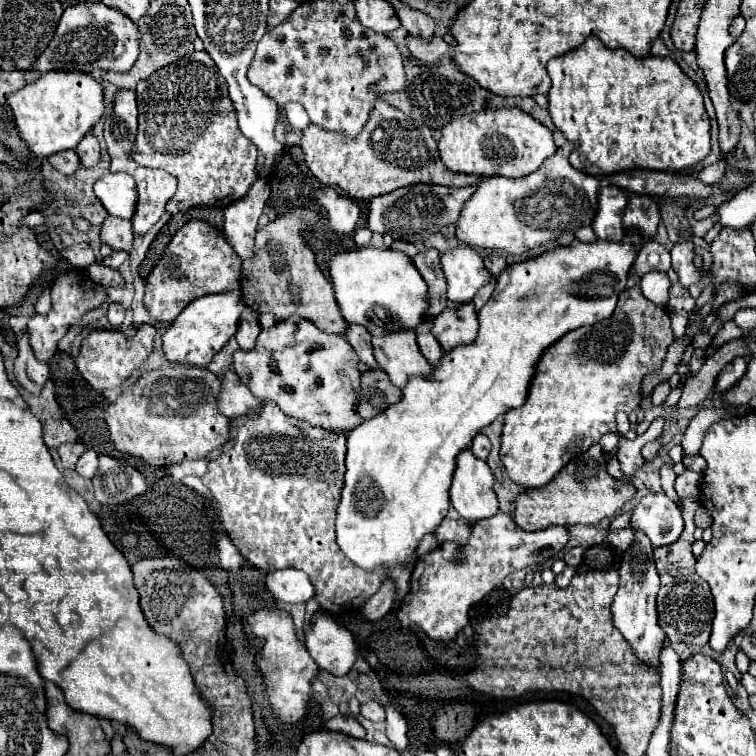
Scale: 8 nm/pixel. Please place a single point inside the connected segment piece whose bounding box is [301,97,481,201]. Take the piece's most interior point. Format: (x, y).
(392, 151)

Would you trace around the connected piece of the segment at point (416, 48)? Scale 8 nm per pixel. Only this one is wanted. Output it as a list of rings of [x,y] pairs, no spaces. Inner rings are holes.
[[[409,35],[407,37],[407,49],[413,57],[417,57],[421,61],[439,61],[441,57],[447,55],[449,45],[439,35],[435,35],[433,41],[423,41],[423,43],[421,43],[421,37]]]

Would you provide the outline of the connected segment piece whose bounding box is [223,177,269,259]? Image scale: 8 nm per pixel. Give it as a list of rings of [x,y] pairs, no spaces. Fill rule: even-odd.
[[[259,177],[249,193],[225,207],[225,225],[223,231],[227,241],[237,251],[241,259],[253,257],[253,239],[257,231],[257,221],[263,213],[263,205],[269,199],[269,185],[263,177]]]

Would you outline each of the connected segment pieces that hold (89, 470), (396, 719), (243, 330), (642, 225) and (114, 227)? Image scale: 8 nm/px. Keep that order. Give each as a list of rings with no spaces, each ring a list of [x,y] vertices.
[[[87,449],[87,451],[79,457],[75,471],[77,471],[81,477],[91,479],[91,477],[95,475],[95,471],[97,471],[97,453],[91,451],[91,449]]]
[[[393,705],[383,706],[385,713],[387,713],[387,725],[385,725],[385,735],[391,741],[391,747],[397,749],[399,753],[405,751],[407,747],[407,721],[403,717],[403,713],[393,707]]]
[[[245,309],[241,313],[241,319],[239,319],[239,329],[235,333],[235,339],[239,343],[241,349],[253,349],[255,341],[257,341],[257,333],[261,333],[261,327],[259,327],[259,321],[257,321],[257,313],[253,309]]]
[[[629,195],[623,213],[623,225],[627,229],[637,229],[645,239],[651,239],[657,233],[659,219],[659,205],[649,195]]]
[[[107,217],[101,227],[101,241],[109,245],[113,251],[127,251],[133,249],[133,229],[131,221],[119,219],[119,217]]]

